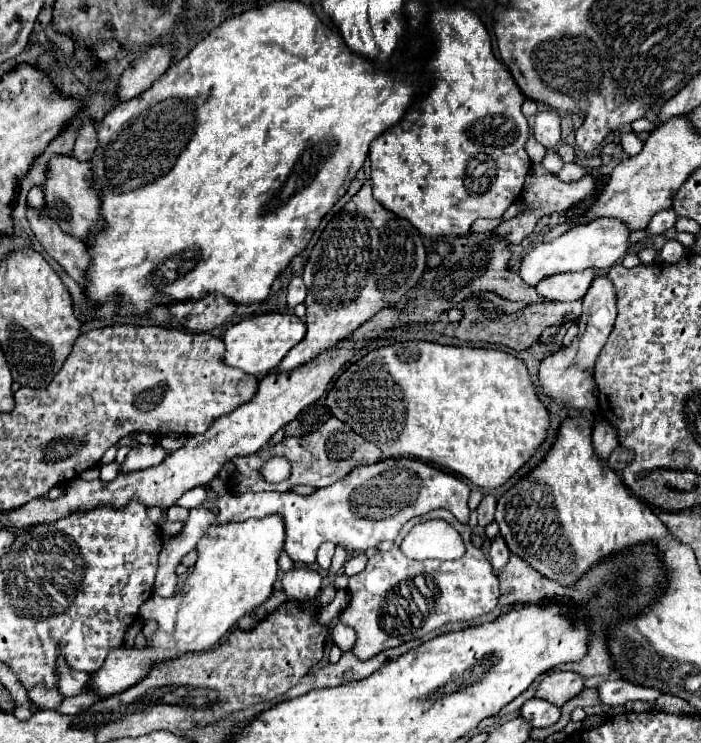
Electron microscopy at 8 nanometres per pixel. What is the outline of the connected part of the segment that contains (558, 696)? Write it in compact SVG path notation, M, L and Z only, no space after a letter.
M553 672L547 674L537 686L535 698L543 698L555 706L563 706L567 700L583 690L583 676L575 672Z

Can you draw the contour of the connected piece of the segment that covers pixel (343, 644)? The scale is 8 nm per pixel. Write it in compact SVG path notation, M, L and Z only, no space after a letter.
M337 622L337 624L335 624L335 628L333 628L333 632L331 632L331 638L333 638L335 646L341 648L341 652L351 650L353 644L355 644L355 640L357 640L355 632L353 632L349 626L345 626L343 622Z

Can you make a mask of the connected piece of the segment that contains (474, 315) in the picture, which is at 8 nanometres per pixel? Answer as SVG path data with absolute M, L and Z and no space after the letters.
M467 298L461 306L463 310L463 320L461 324L455 328L455 336L459 340L465 340L465 342L489 342L489 344L501 344L501 346L507 346L515 352L523 352L527 348L531 348L537 338L541 336L541 332L553 324L559 324L563 318L569 318L571 322L577 320L581 316L581 300L577 302L549 302L549 304L533 304L533 306L527 306L523 308L521 312L515 312L515 314L507 314L499 320L487 320L473 304L475 300L473 298Z

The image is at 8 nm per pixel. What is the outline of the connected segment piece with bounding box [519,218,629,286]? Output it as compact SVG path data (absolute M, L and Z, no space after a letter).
M597 218L589 224L575 226L551 242L541 242L533 246L521 260L519 276L527 286L537 286L543 278L561 272L579 272L585 268L595 268L595 270L611 268L629 252L627 236L629 230L619 220L613 218Z

